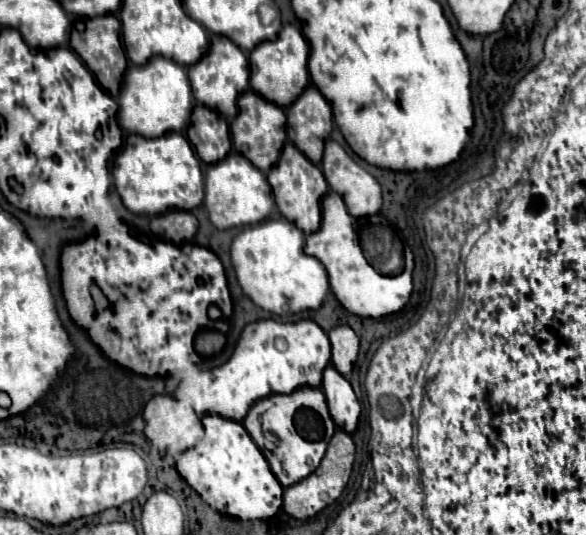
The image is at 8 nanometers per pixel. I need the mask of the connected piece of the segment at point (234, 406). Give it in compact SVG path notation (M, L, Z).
M261 319L247 323L231 357L215 369L201 371L185 395L199 415L217 413L241 421L257 399L271 393L295 391L299 385L319 385L329 363L329 339L315 321L301 319L295 323L281 323L275 319Z

